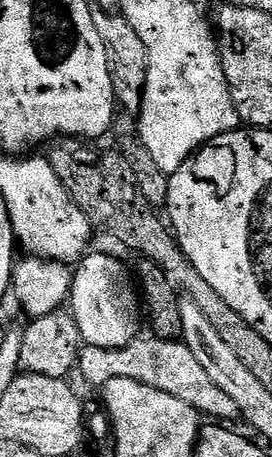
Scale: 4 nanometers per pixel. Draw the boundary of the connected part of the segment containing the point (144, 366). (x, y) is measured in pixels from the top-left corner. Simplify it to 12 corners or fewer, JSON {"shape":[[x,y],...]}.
{"shape":[[140,336],[79,351],[102,388],[133,380],[231,424],[239,409],[183,341]]}

